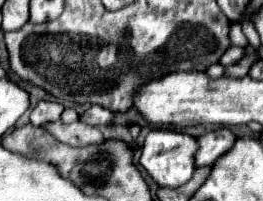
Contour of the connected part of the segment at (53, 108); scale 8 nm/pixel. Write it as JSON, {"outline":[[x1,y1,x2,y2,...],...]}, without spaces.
{"outline":[[39,101,35,105,35,109,31,111,31,125,35,127,43,127,45,123,57,121,63,113,63,105,61,103,53,103,53,101]]}

